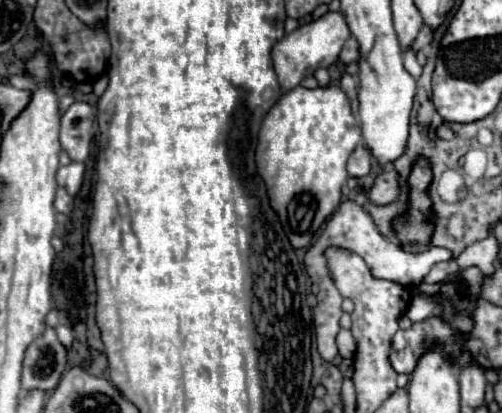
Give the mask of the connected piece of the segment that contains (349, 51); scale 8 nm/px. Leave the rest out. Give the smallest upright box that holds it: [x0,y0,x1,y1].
[340,37,358,63]

